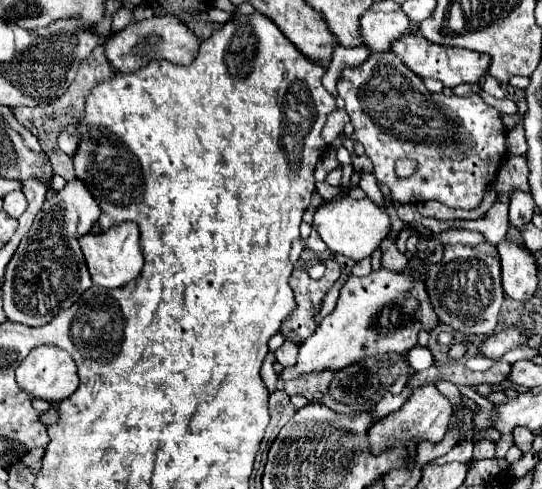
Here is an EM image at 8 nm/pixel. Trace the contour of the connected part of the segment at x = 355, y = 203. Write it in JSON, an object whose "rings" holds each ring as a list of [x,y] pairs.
{"rings":[[[343,197],[343,199],[325,201],[315,209],[313,229],[319,233],[319,237],[333,253],[341,253],[349,259],[365,259],[387,237],[391,223],[389,223],[389,215],[383,209],[379,209],[375,203],[371,203],[367,197],[365,199]]]}

